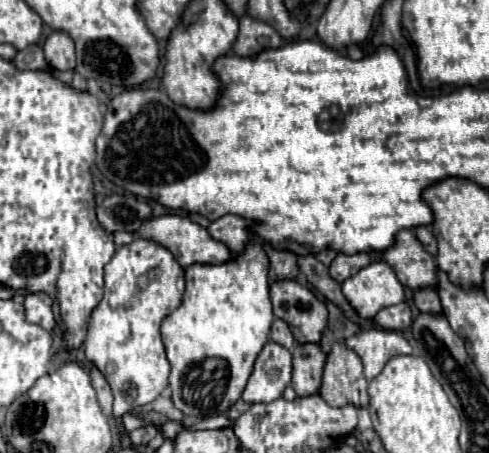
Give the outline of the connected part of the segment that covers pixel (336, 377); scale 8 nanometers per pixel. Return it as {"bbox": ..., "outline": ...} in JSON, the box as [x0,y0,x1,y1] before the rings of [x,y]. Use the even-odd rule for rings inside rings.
{"bbox":[319,343,369,407],"outline":[[[343,343],[331,345],[321,375],[319,395],[333,407],[345,403],[365,407],[369,403],[363,363],[359,355]]]}

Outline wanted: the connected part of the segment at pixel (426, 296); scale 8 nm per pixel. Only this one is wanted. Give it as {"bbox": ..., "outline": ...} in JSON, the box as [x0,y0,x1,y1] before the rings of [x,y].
{"bbox":[413,287,441,313],"outline":[[[421,287],[413,295],[413,303],[421,313],[441,313],[439,295],[433,287]]]}

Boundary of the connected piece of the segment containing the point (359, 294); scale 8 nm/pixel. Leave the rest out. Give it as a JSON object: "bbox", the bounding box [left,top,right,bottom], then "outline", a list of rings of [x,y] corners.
{"bbox":[343,261,405,319],"outline":[[[375,261],[361,269],[361,273],[349,277],[343,283],[343,295],[361,319],[373,319],[377,311],[395,305],[405,297],[403,285],[385,261]]]}

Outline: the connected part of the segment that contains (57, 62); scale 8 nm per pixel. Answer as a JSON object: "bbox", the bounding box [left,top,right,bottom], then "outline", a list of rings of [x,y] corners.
{"bbox":[43,31,75,71],"outline":[[[53,31],[43,43],[45,59],[53,69],[67,71],[75,69],[75,45],[73,39],[63,31]]]}

